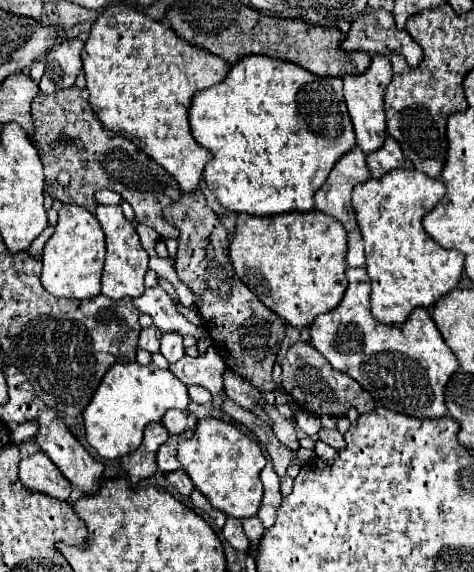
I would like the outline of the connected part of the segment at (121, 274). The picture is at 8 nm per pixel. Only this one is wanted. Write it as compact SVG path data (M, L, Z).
M99 206L95 216L105 232L105 242L107 242L107 258L103 268L101 292L111 300L121 300L125 296L129 298L141 296L145 290L143 276L147 272L147 252L143 250L133 224L123 216L121 206Z

